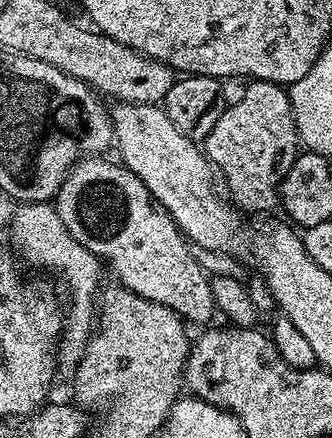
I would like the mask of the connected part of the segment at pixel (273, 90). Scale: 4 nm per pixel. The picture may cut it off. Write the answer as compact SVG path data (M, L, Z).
M249 83L250 87L222 111L216 128L208 132L204 153L210 165L226 181L225 193L239 211L270 210L280 202L282 177L300 153L298 129L289 93L279 83Z

